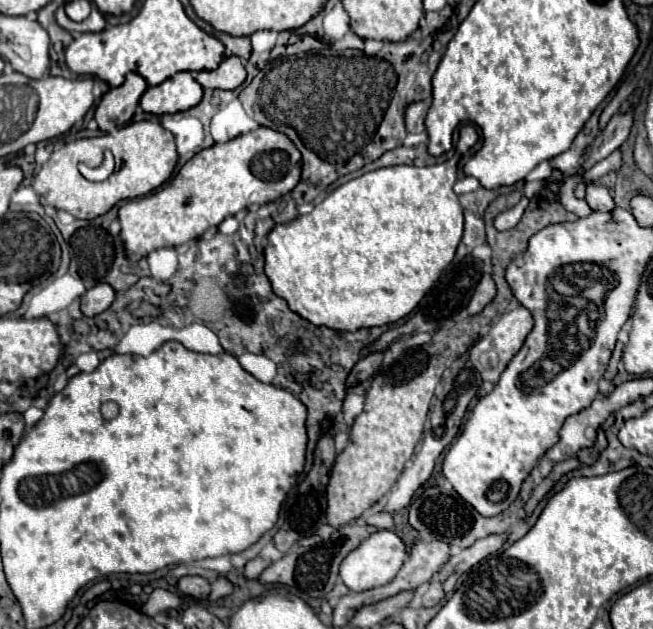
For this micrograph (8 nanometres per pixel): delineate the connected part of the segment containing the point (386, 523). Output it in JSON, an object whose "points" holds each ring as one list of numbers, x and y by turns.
{"points":[[368,513,366,523,374,525,376,529,394,529,394,519,388,513]]}

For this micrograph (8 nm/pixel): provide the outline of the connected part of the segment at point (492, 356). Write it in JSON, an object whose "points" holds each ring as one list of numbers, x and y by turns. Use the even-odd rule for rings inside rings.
{"points":[[516,307,514,311,508,311,504,315,500,315,500,319,492,325,492,329,488,331,488,335,484,335,482,339,478,339,472,349,468,351,468,359,472,361,472,365,478,369,478,373,482,375,482,381,488,383,498,383,502,371,506,369,506,365,510,363,510,359,520,351,526,335,532,331,532,315,530,311,526,311,524,307]]}

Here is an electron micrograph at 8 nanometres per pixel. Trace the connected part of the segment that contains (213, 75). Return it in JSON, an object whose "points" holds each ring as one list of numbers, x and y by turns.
{"points":[[232,55,220,63,214,71,198,71,194,73,194,79,204,89,236,89,246,79,246,69,240,63,240,57]]}

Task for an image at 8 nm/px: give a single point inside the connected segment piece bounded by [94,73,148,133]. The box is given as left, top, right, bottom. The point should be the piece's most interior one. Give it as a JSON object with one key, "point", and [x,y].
{"point":[118,105]}

